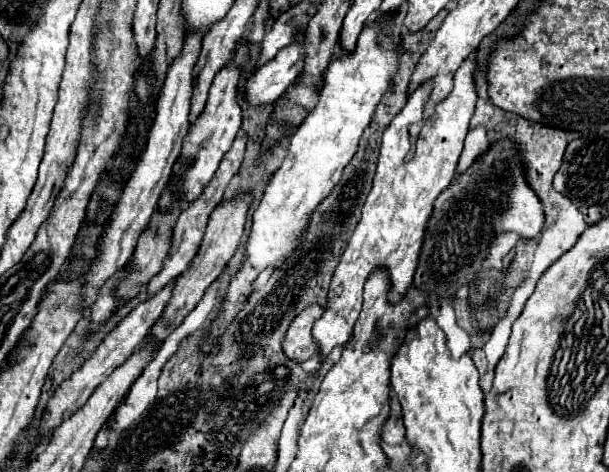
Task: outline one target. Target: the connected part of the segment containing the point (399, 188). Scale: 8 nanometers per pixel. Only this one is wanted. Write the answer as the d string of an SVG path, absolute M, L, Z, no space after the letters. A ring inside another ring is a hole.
M473 52L473 56L469 56L455 72L455 86L451 94L435 108L431 120L423 124L421 134L415 142L415 154L409 162L405 160L405 156L409 154L409 126L421 122L423 108L433 90L433 82L423 82L423 86L411 92L405 108L387 126L383 134L377 172L373 178L373 188L363 206L363 216L333 274L329 286L329 304L323 316L313 326L313 336L319 342L323 356L329 354L335 346L347 344L351 340L353 324L357 322L363 306L363 284L375 268L383 266L391 274L391 302L399 302L403 292L411 286L433 202L455 176L471 114L475 112L475 70L479 68L475 54L477 52Z

